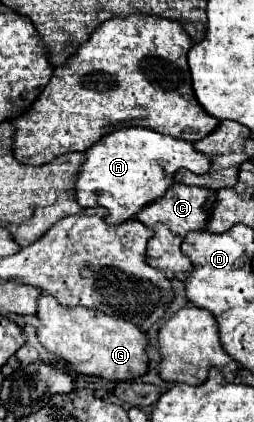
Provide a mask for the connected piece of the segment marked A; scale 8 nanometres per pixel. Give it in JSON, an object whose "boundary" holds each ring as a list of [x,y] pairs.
{"boundary":[[[121,127],[103,135],[85,151],[85,161],[75,177],[75,201],[81,207],[101,205],[107,209],[107,223],[121,223],[135,217],[147,203],[159,199],[173,183],[177,169],[207,173],[209,159],[183,139],[173,139],[145,127]]]}

